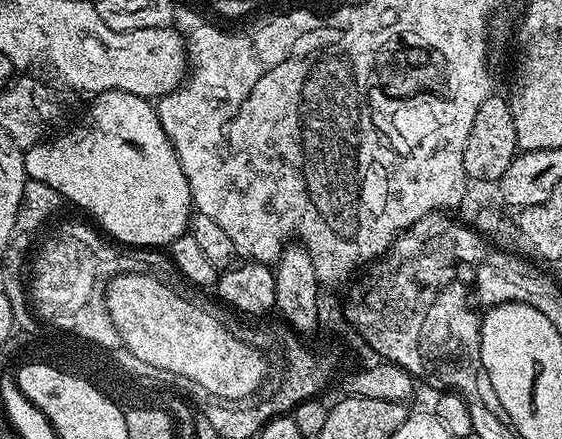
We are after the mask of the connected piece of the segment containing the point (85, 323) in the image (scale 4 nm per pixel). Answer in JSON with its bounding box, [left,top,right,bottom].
[29,223,140,348]

